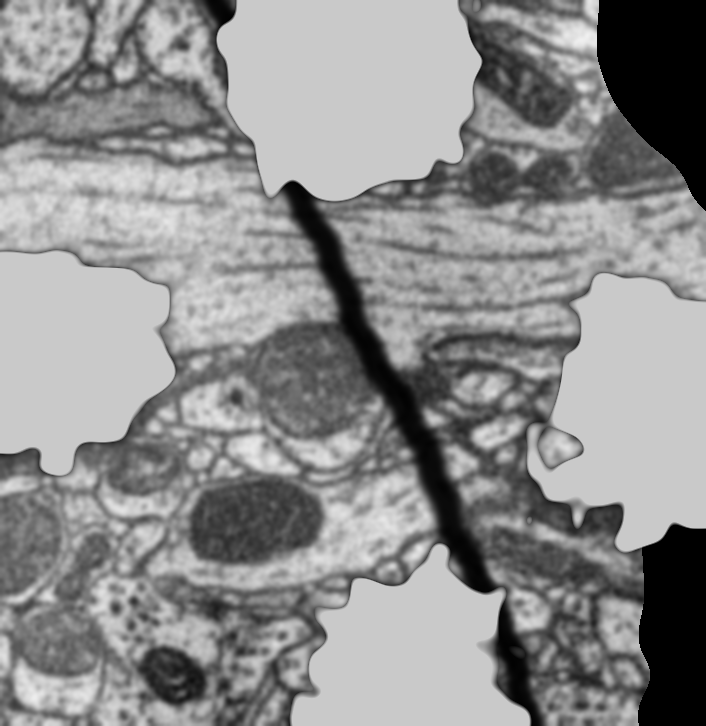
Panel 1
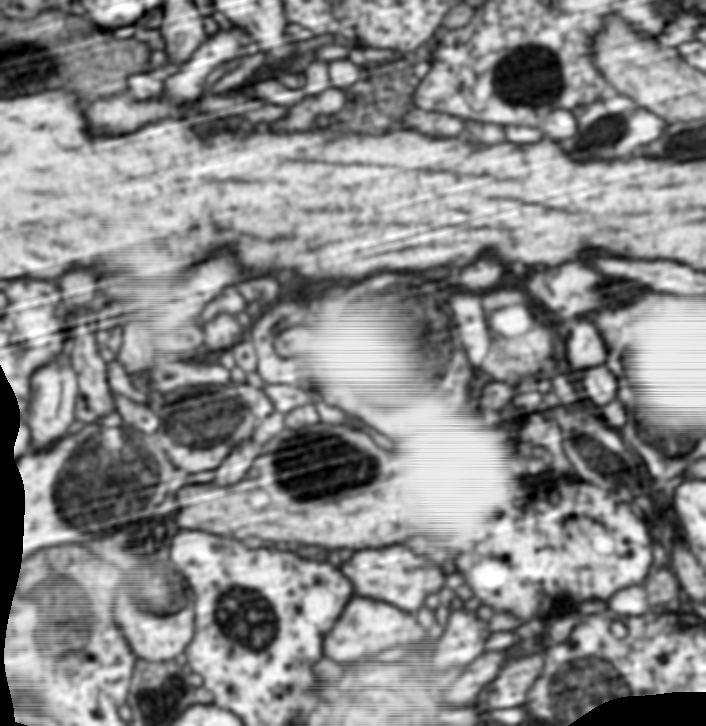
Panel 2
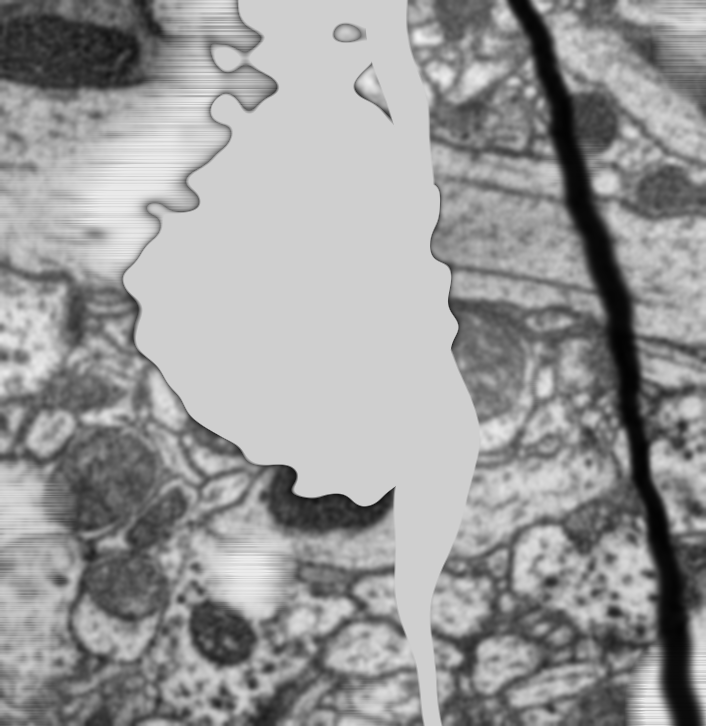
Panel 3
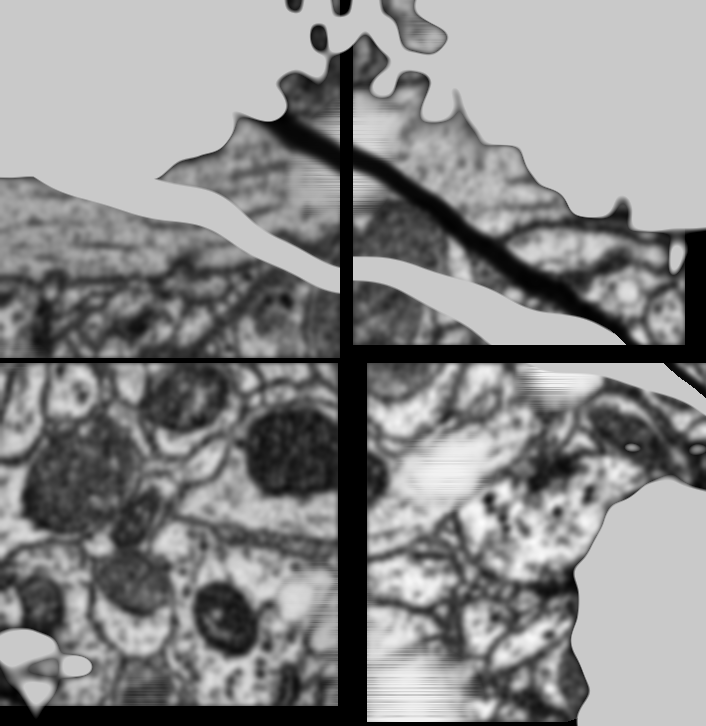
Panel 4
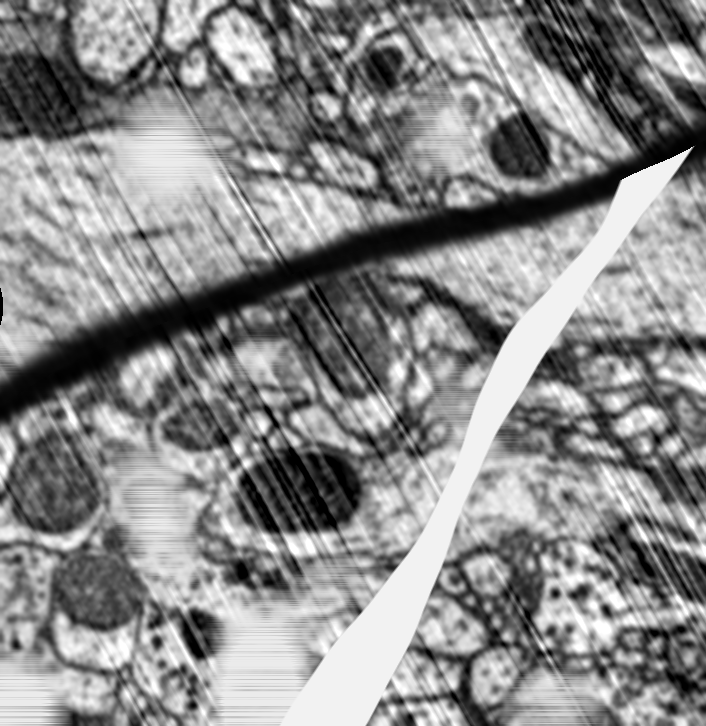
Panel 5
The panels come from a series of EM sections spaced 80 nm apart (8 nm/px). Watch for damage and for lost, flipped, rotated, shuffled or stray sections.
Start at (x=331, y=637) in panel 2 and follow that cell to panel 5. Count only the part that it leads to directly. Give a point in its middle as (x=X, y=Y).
(x=402, y=673)

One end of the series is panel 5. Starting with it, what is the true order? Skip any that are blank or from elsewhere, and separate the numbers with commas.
5, 1, 3, 4, 2

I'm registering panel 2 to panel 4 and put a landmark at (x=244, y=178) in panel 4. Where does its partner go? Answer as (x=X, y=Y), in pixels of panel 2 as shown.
(x=255, y=233)

